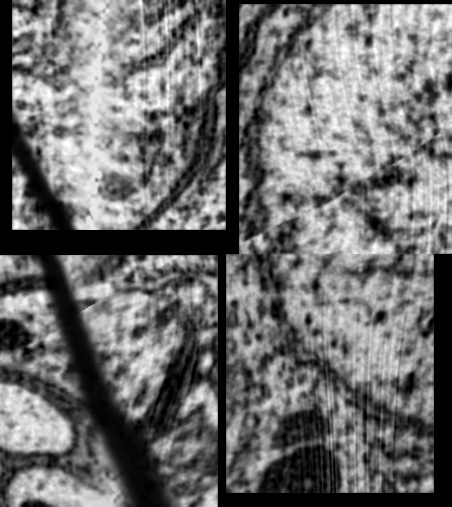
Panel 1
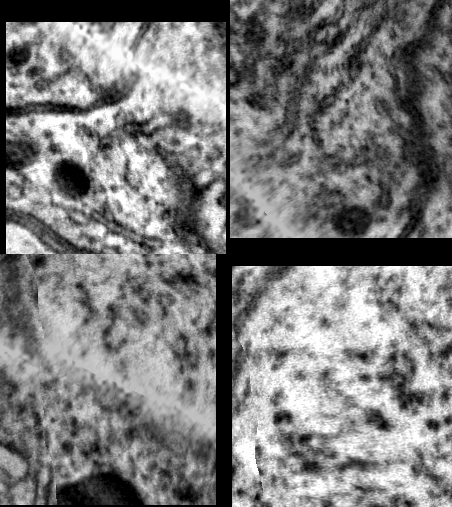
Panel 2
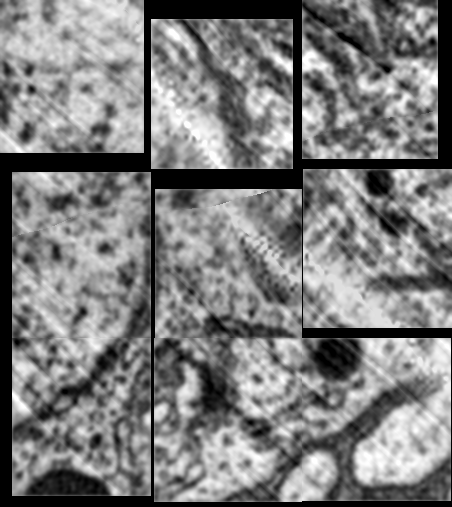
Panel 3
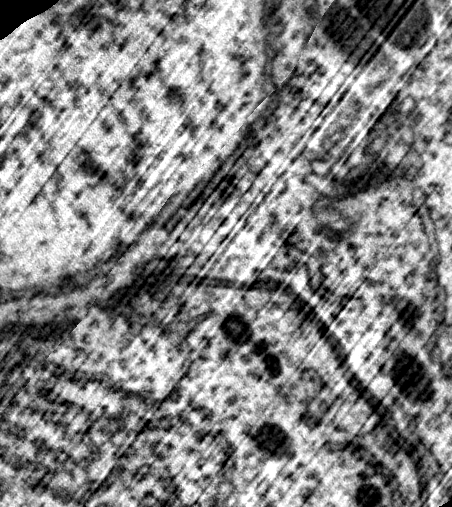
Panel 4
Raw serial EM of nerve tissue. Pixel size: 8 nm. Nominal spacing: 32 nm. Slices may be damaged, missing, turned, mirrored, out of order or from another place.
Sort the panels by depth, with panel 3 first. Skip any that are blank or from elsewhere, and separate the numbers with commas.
3, 2, 1, 4

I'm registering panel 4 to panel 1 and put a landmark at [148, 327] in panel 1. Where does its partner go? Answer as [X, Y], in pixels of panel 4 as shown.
[346, 242]

